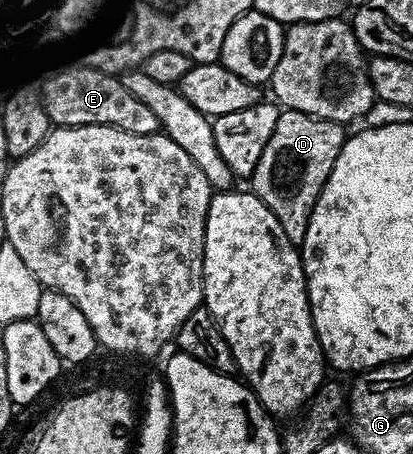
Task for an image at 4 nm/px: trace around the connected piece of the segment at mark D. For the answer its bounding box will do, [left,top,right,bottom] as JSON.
[252,109,348,246]

